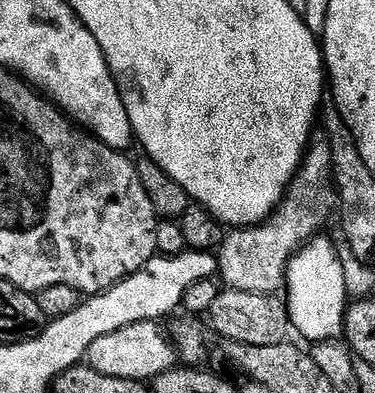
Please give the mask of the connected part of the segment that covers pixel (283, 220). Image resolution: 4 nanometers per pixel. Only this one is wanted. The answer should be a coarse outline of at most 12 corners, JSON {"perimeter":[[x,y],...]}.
{"perimeter":[[311,156],[266,220],[226,231],[226,289],[276,293],[293,253],[328,222],[335,192]]}

